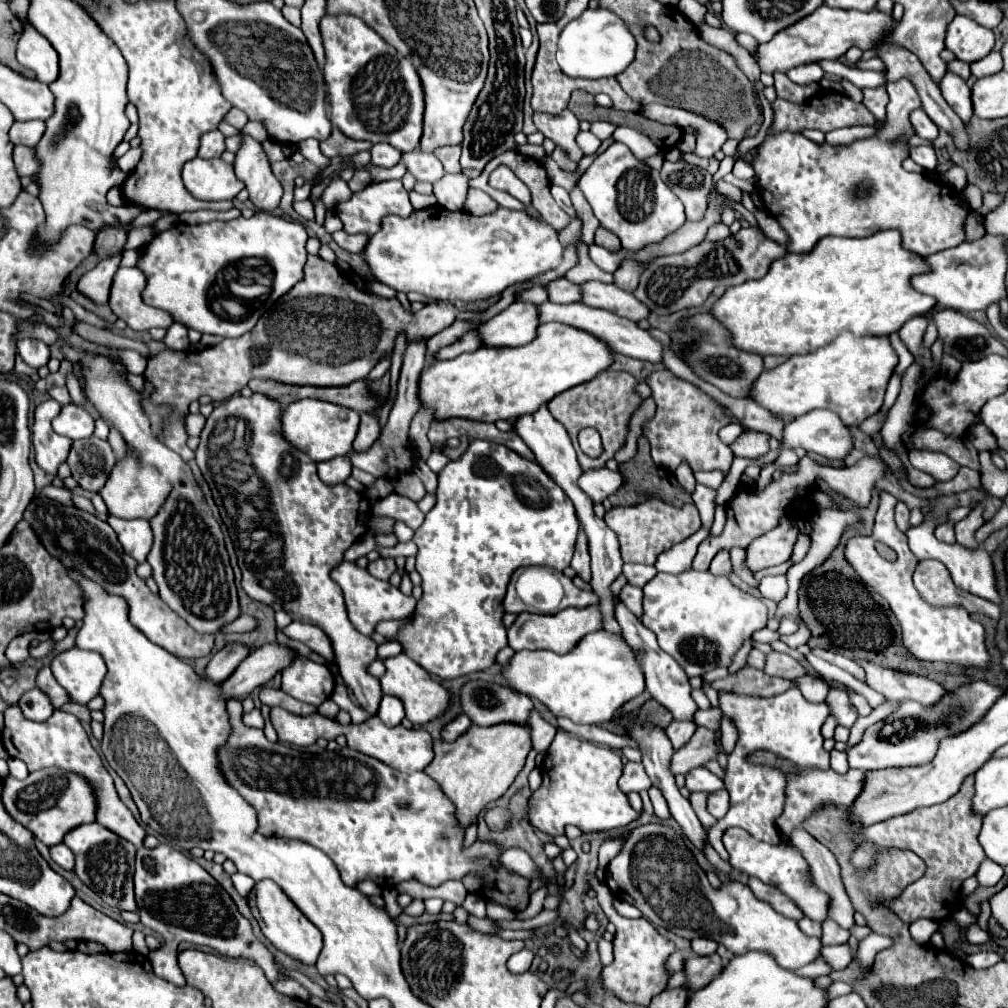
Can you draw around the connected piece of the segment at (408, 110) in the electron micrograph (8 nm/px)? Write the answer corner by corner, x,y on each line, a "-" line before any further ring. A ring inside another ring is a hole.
325,14
319,24
325,48
325,84
331,96
331,122
353,140
387,142
401,152
419,148
423,132
423,90
417,68
391,44
381,40
361,18

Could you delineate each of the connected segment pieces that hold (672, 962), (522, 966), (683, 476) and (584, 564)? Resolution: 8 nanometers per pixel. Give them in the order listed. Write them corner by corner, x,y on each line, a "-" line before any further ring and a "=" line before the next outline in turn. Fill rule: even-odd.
677,950
677,952
673,952
669,958
667,958
667,964
665,964
665,970
667,972
679,972
683,968
683,954
=
525,948
523,952
517,952
509,958
509,970
511,972
525,972
525,970
529,970
531,960
533,960
533,954
=
681,462
681,464
677,466
677,470
673,473
674,476
677,476
679,484
681,484
687,492
693,492
693,490
695,490
695,476
693,476
693,470
689,468
687,462
=
579,528
579,536
577,536
577,546
575,546
575,554
571,560
571,566
577,570
577,576
581,576
585,582
591,580
590,570
590,554
587,540
585,540
585,532
583,528

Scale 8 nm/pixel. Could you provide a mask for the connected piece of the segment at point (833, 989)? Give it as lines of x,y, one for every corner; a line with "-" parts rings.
833,982
829,988
827,988
827,998
833,1000
837,996
843,996
843,994
849,994
853,992
853,986
847,984
847,982

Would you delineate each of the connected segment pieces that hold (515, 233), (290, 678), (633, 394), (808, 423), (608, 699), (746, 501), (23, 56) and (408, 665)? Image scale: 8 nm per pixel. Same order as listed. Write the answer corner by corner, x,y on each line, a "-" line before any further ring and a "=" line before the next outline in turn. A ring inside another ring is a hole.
441,206
415,210
407,218
385,216
381,230
369,236
363,248
363,258
371,274
397,292
419,292
427,298
439,300
483,300
501,294
507,286
525,282
541,272
561,264
563,248
557,240
557,230
549,224
529,218
523,210
497,208
487,216
471,216
469,212
447,212
=
297,654
283,670
281,690
301,702
321,704
333,692
335,680
326,663
319,663
=
605,370
601,374
597,374
593,380
577,384
573,388
569,388
565,394
557,394
547,406
551,406
551,410
559,410
559,422
565,424
565,430
569,432
569,438
577,450
577,458
581,464
581,470
587,472
589,468
603,468
607,464
607,460
615,458
615,454
623,448
625,444
625,436
629,432
629,420
631,414
641,406
643,398
637,394
637,386
639,380
635,376
631,376
629,372
613,372
613,370
-
583,428
595,428
601,434
603,440
603,454
599,458
589,458
587,454
581,452
579,444
577,444
577,434
=
813,410
793,418
783,428
781,450
805,448
807,452
821,454
825,458
843,460
853,444
849,428
831,410
=
605,630
599,632
591,632
589,636
581,638
575,648
567,654
555,654
549,650
521,650
515,652
513,658
501,668
501,678
505,680
507,688
513,688
513,692
521,692
529,698
539,700
541,704
545,704
553,716
561,718
569,718
575,724
603,724
609,722
613,712
617,708
621,708
625,702
633,700
635,696
639,696
645,690
645,680
643,680
643,672
635,662
635,654
633,650
627,646
627,642
619,636
611,636
=
809,456
801,458
795,466
793,472
787,472
783,474
779,480
773,480
759,496
753,494
751,490
747,488
737,488
735,490
735,496
727,502
727,524
725,524
725,530
721,536
713,538
705,538
701,544
699,544
699,550
697,550
697,556
693,558
693,568
695,570
709,570
709,564
713,560
713,556
719,552
719,548
733,548
733,546
741,546
741,548
747,548
747,544
751,540
755,540
757,536
773,530
781,516
785,514
785,508
795,500
795,494
799,488
805,488
809,484
813,484
819,476
819,464
815,464
=
31,24
25,26
23,36
17,44
17,62
29,68
35,78
45,84
51,84
59,76
57,52
=
399,654
395,658
387,658
385,660
385,666
387,666
387,672
381,676
381,688
383,688
383,694
393,694
397,696
403,706
405,706
405,714
407,718
417,724
417,726
423,726
427,722
433,722
437,720
439,716
443,716
449,708
451,708
451,700
453,700
453,694
443,688
437,680
433,680
419,664
415,664
407,654

